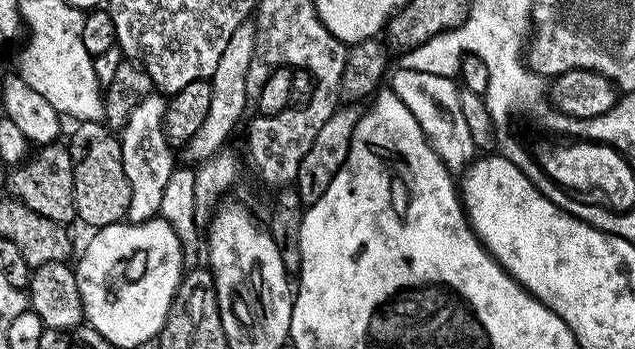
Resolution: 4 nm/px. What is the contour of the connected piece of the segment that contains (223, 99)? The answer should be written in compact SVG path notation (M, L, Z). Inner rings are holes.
M246 21L231 33L231 41L227 41L227 49L223 49L223 57L219 57L219 65L215 65L215 73L211 80L211 110L207 113L207 121L191 137L191 141L183 144L186 164L198 165L207 161L212 155L220 152L229 134L237 127L237 122L245 115L245 105L250 102L247 93L247 69L251 66L251 59L256 52L256 25L253 21Z

